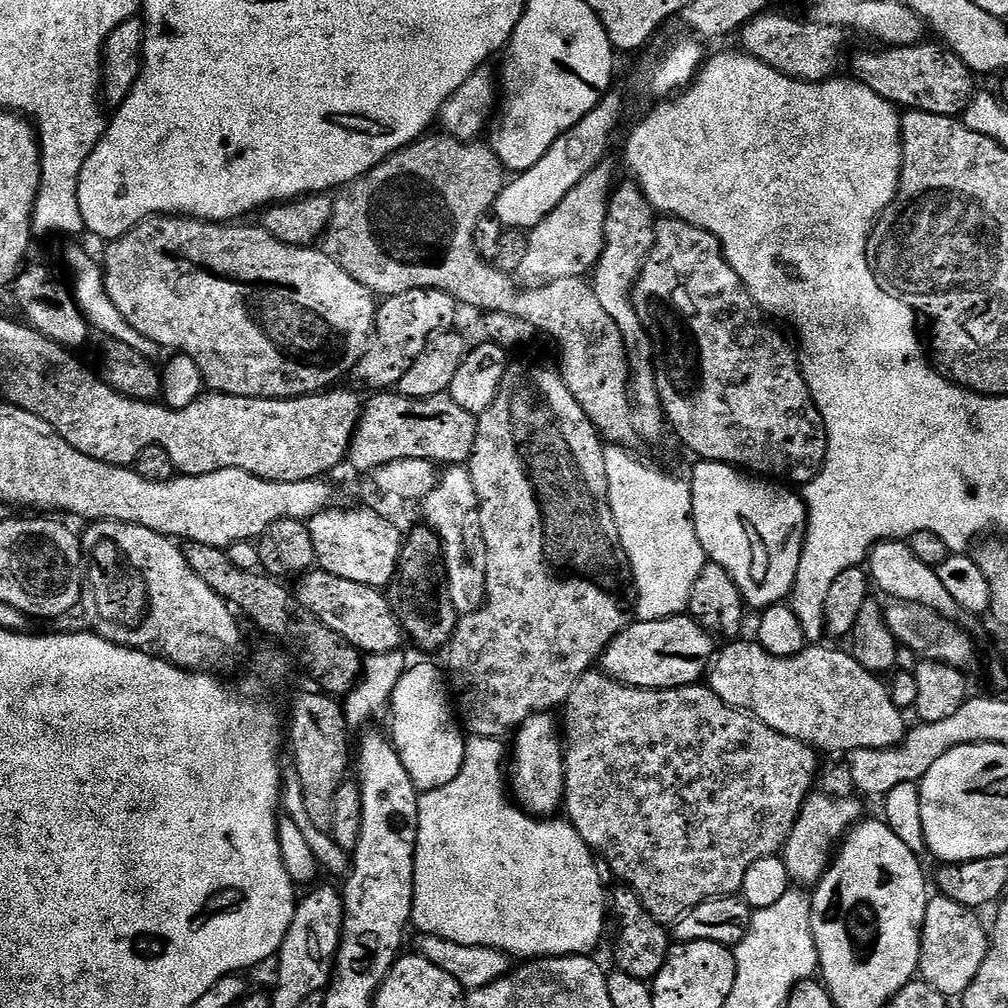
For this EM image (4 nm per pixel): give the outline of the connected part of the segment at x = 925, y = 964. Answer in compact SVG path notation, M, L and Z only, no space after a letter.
M939 894L933 895L928 901L924 929L920 935L918 976L943 996L962 997L988 956L990 936L976 916L979 915L975 911L962 908L958 902Z

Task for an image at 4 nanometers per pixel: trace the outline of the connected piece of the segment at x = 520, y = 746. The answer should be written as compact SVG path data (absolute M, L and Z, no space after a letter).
M540 712L537 716L526 718L526 722L514 733L516 749L510 752L511 795L519 807L537 818L548 818L559 813L556 811L561 811L564 803L565 745L558 735L557 721L555 724L550 717L548 712Z

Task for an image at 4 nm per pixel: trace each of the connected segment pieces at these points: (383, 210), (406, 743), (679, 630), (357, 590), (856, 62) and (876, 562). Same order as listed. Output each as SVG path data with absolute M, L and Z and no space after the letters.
M447 134L432 135L425 135L417 140L415 144L410 144L407 148L401 148L393 156L388 156L378 166L374 166L374 170L367 172L355 184L345 184L343 188L335 193L333 214L328 223L328 229L325 230L322 237L322 251L330 258L334 258L334 262L338 262L338 266L342 266L342 270L346 270L346 274L350 274L350 278L362 282L362 286L369 288L377 297L383 298L394 294L406 294L406 290L433 288L450 294L463 307L465 304L466 307L476 308L475 310L480 312L514 314L518 318L530 322L530 326L534 326L537 333L544 335L545 332L560 347L560 360L564 363L562 375L566 386L570 390L570 394L574 394L574 398L580 403L582 410L590 418L590 422L597 432L600 433L605 441L611 442L613 445L627 445L629 443L627 441L628 430L630 434L630 369L628 366L628 351L624 348L624 339L614 322L614 318L610 318L610 314L606 314L606 310L602 310L602 302L598 302L598 296L594 294L592 285L587 279L575 276L574 278L551 280L549 284L520 287L509 273L503 272L489 263L489 261L482 259L480 253L476 251L476 233L478 231L476 212L482 211L484 204L488 204L488 206L495 205L498 194L503 190L506 183L506 169L500 165L499 158L492 153L492 149L487 143L480 144L481 142L456 140Z
M432 664L408 666L398 678L390 703L392 745L396 747L398 758L402 758L402 766L406 766L406 774L410 774L421 793L454 782L464 761L466 736L450 699L450 685L445 673L441 669L440 672Z
M687 614L671 616L665 620L637 619L635 623L629 623L608 643L608 649L602 657L604 675L611 676L619 684L628 684L631 688L685 688L687 684L698 684L705 679L712 657L718 651L713 633L707 632Z
M309 570L295 584L296 601L307 612L314 614L322 626L334 630L334 634L350 642L350 646L357 648L361 654L386 654L397 651L401 647L400 643L405 643L406 637L400 629L398 618L381 589L362 586L362 582L350 582L346 578L338 578L338 574L323 570Z
M943 43L888 46L885 52L860 52L852 60L851 75L870 86L874 94L886 98L897 109L925 112L935 116L963 117L968 103L978 91L971 68Z
M881 540L873 545L872 551L868 553L866 571L871 583L875 587L877 584L889 596L889 601L918 602L918 606L940 612L947 620L961 619L962 610L958 602L954 602L954 597L946 591L946 586L942 586L942 578L938 578L936 569L918 559L904 540Z

